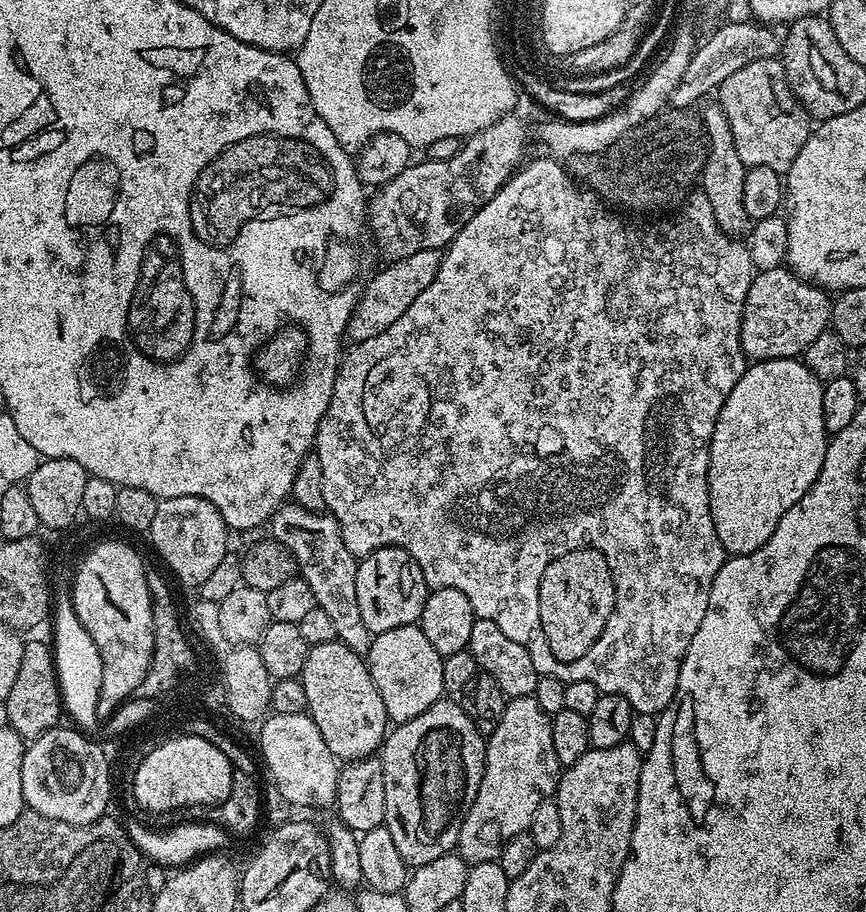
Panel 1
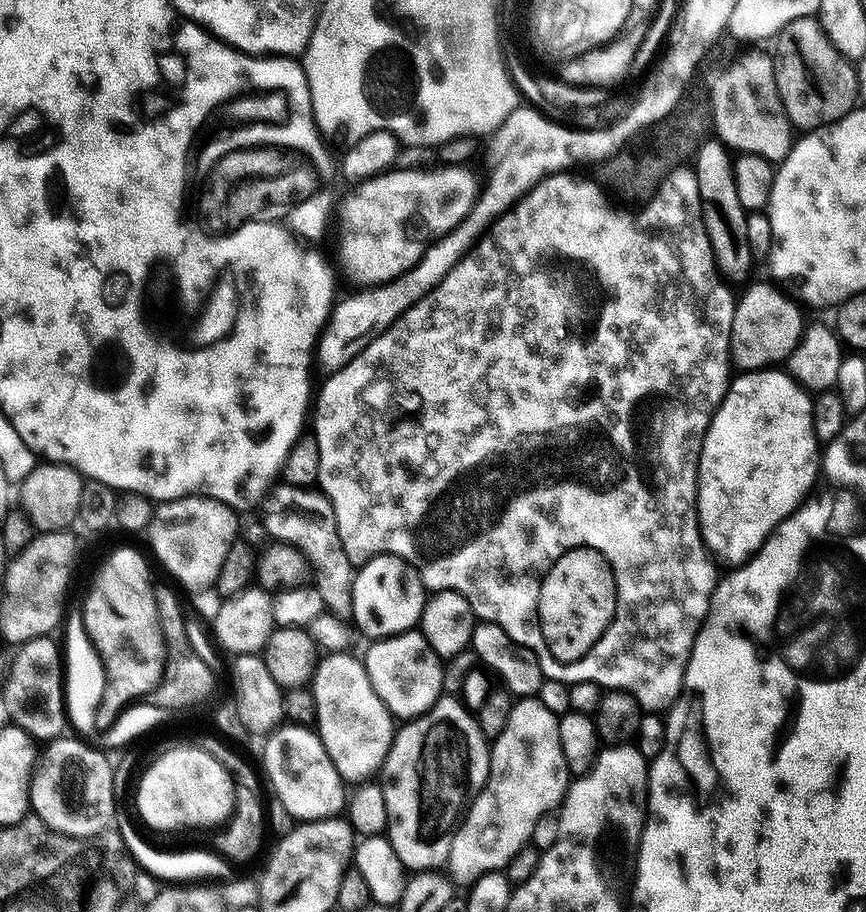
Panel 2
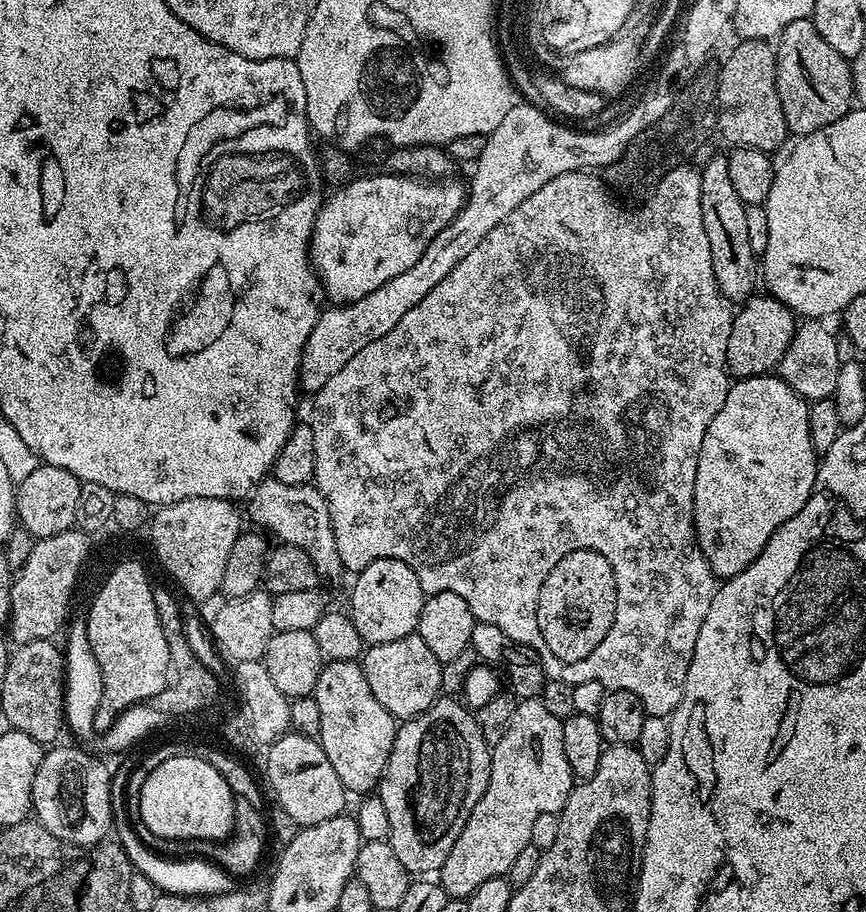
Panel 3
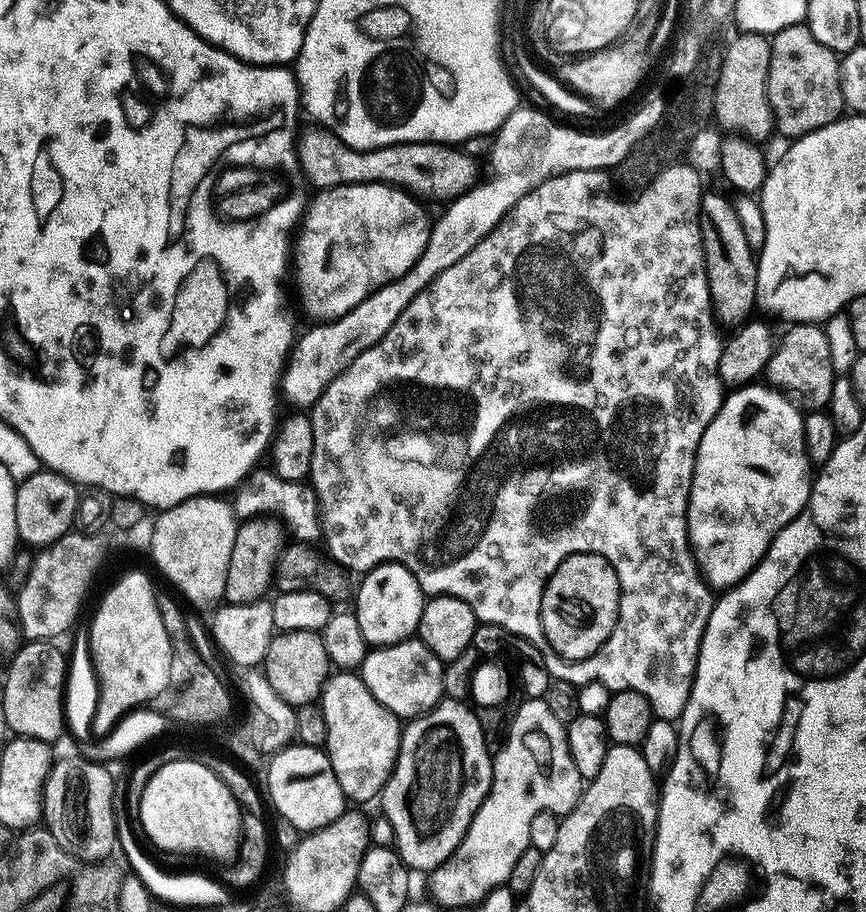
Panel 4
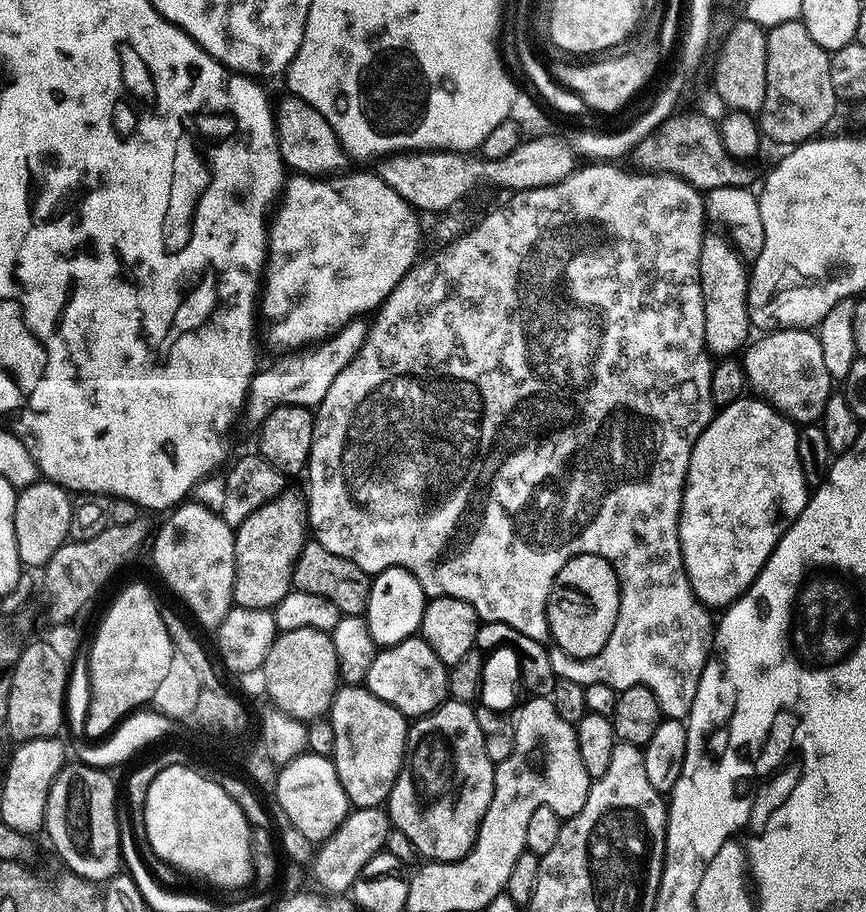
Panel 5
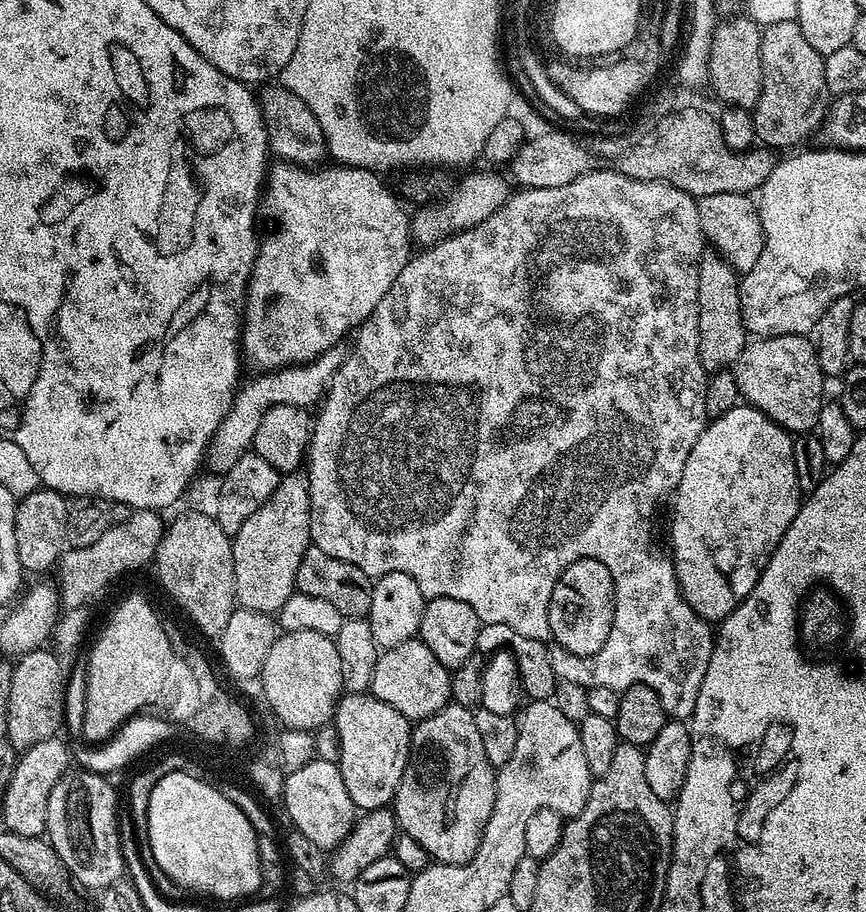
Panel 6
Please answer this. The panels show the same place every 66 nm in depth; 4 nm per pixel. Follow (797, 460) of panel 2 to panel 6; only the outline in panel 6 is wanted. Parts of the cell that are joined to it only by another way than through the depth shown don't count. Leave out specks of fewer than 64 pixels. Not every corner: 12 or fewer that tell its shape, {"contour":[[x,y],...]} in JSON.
{"contour":[[747,402],[674,493],[683,603],[723,622],[798,514],[793,437]]}

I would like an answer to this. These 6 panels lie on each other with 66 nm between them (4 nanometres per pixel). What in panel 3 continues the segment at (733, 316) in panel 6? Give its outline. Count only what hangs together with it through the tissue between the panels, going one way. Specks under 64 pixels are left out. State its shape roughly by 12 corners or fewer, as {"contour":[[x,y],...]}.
{"contour":[[727,155],[699,169],[716,285],[740,306],[758,288],[746,205]]}

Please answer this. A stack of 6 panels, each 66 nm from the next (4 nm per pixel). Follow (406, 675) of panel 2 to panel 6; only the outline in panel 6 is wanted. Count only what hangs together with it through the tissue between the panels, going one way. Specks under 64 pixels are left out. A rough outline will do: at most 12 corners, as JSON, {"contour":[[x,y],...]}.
{"contour":[[419,638],[381,651],[370,692],[410,722],[449,704],[449,669]]}

